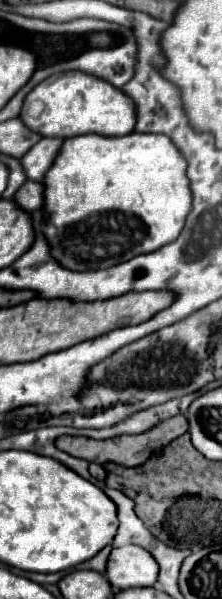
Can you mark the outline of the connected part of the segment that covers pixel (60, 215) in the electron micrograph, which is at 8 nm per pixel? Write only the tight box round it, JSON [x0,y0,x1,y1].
[43,132,191,272]

